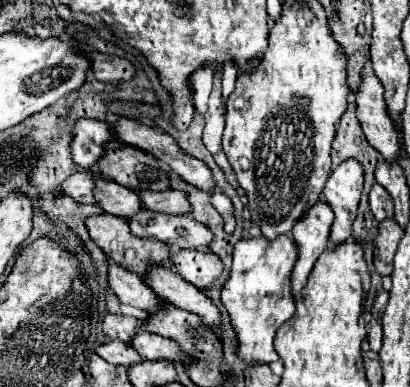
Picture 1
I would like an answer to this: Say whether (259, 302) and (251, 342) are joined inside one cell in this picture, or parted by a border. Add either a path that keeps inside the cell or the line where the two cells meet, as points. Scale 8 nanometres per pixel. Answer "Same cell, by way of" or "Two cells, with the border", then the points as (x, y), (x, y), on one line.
Same cell, by way of (260, 323)

